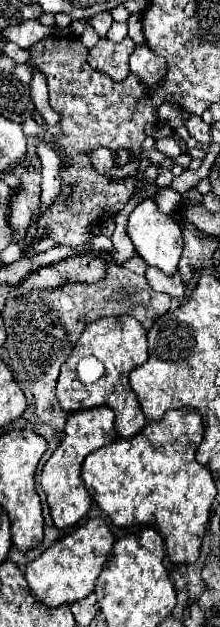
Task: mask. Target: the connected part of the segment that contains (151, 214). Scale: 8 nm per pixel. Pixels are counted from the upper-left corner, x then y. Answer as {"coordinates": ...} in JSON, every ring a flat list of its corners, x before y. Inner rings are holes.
{"coordinates":[[143,199,141,203,137,203,137,207,133,209,133,213,129,215,129,221,127,221,127,235,129,235,131,243,135,245,137,255,141,255,141,259,147,265,157,267,167,275,175,273,175,267,177,267,181,251,183,251,183,235,181,235,181,229,171,219,171,215,161,213,153,199]]}

